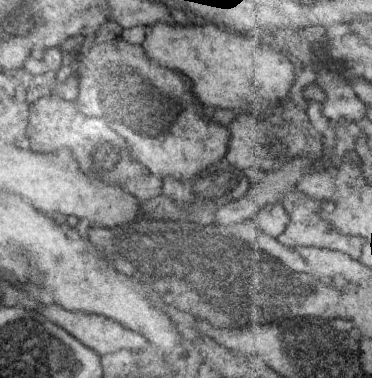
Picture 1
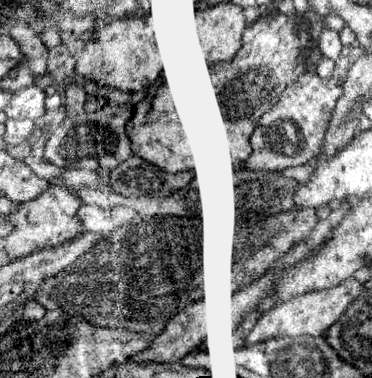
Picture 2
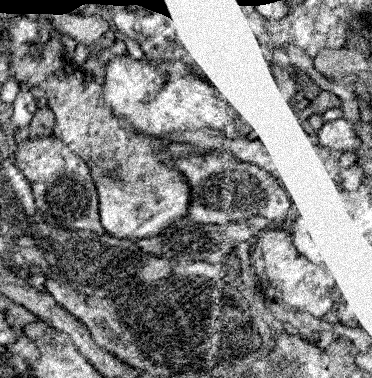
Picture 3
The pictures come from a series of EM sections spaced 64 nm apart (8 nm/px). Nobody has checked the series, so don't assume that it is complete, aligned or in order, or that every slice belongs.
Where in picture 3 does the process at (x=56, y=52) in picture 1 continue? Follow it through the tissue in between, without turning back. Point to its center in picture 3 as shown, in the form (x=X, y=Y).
(x=24, y=109)

